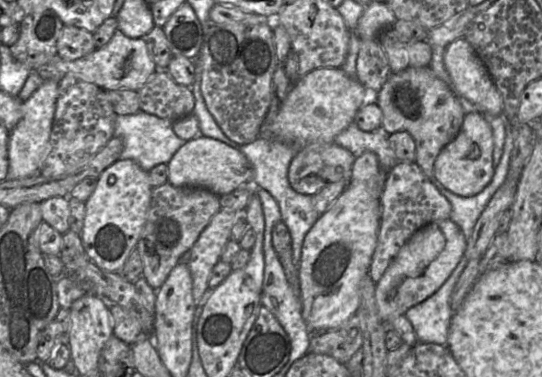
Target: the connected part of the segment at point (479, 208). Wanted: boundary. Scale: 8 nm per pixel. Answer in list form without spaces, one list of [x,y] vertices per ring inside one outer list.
[[[506,121],[505,143],[501,159],[495,167],[492,180],[481,192],[473,196],[459,196],[440,183],[436,183],[438,190],[451,204],[452,211],[449,218],[461,228],[467,240],[491,197],[506,180],[513,148],[513,127]]]

